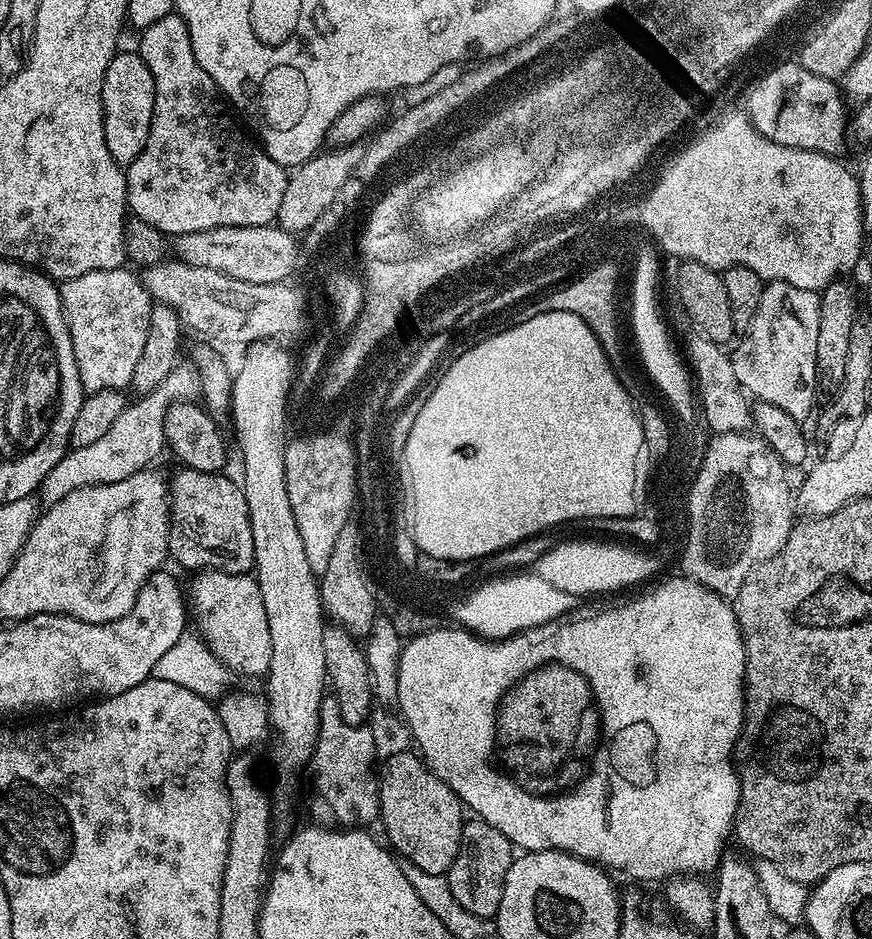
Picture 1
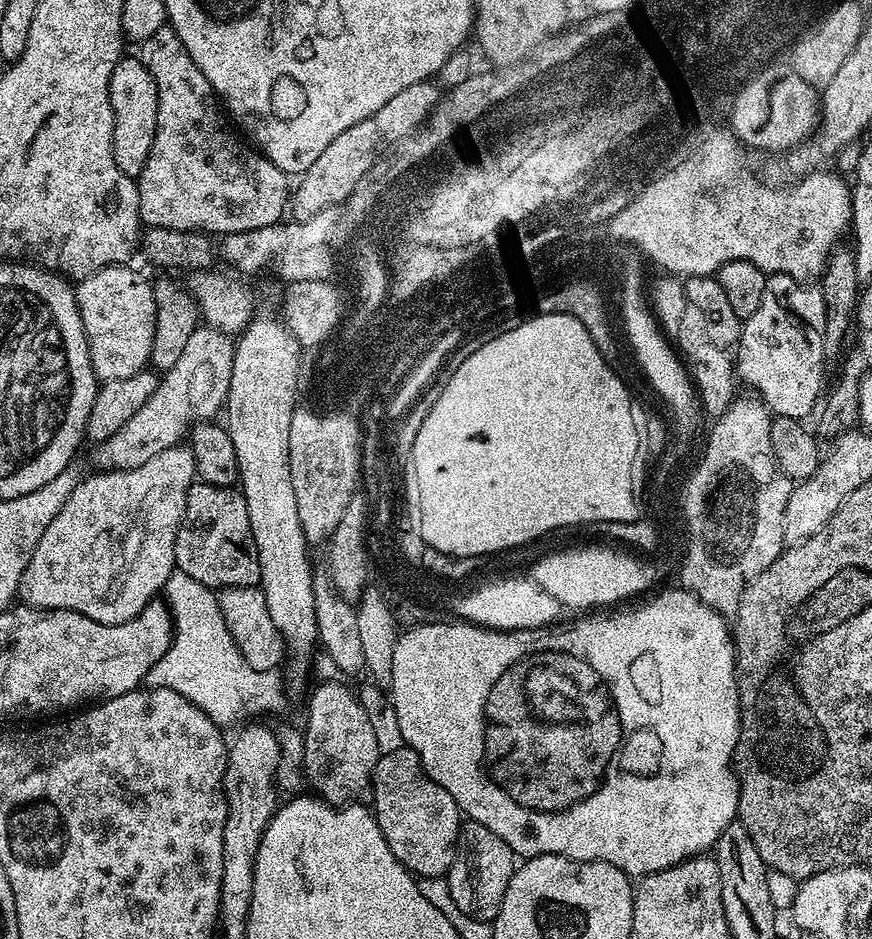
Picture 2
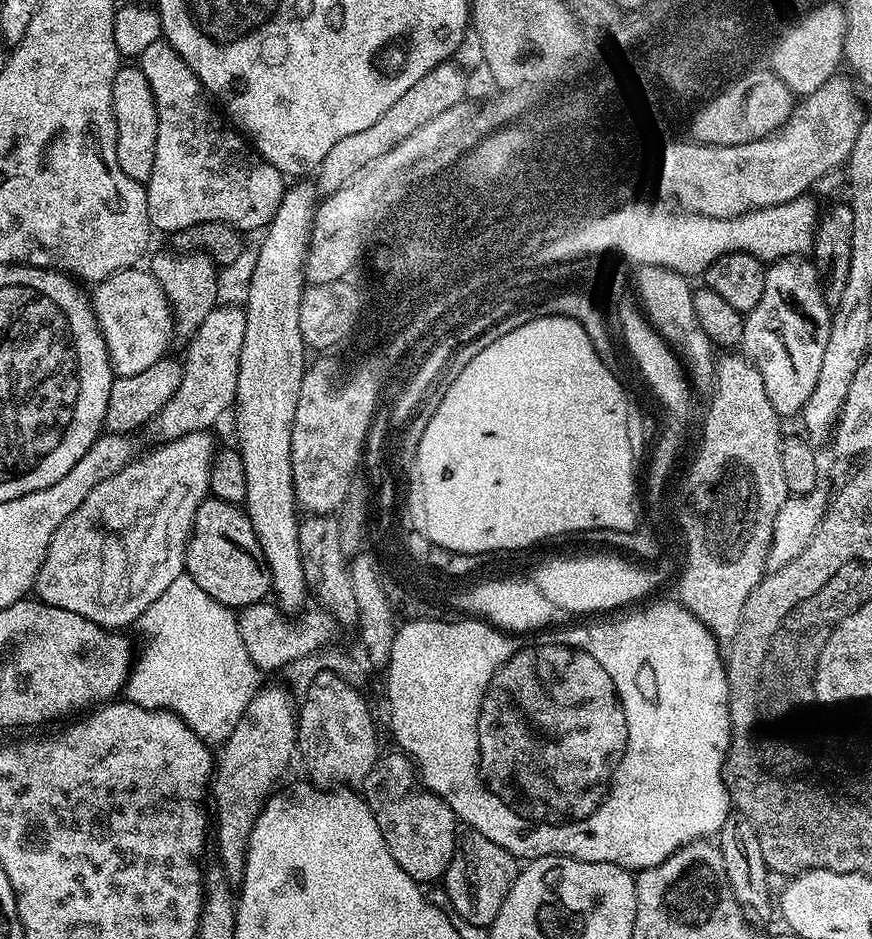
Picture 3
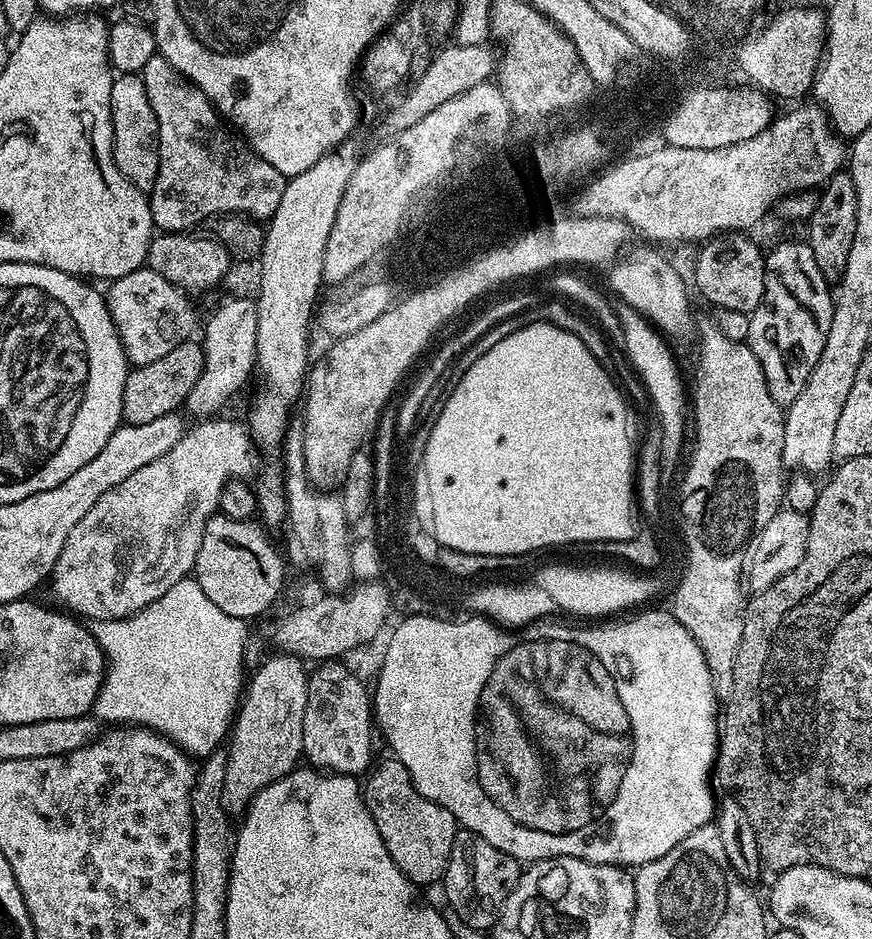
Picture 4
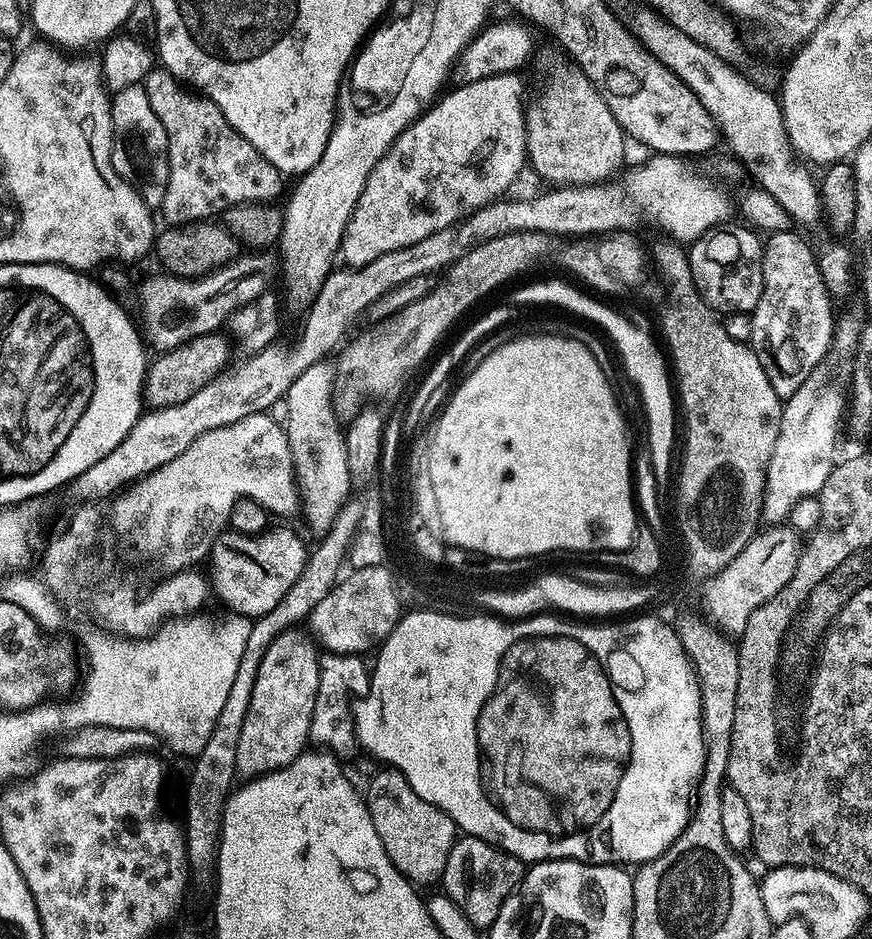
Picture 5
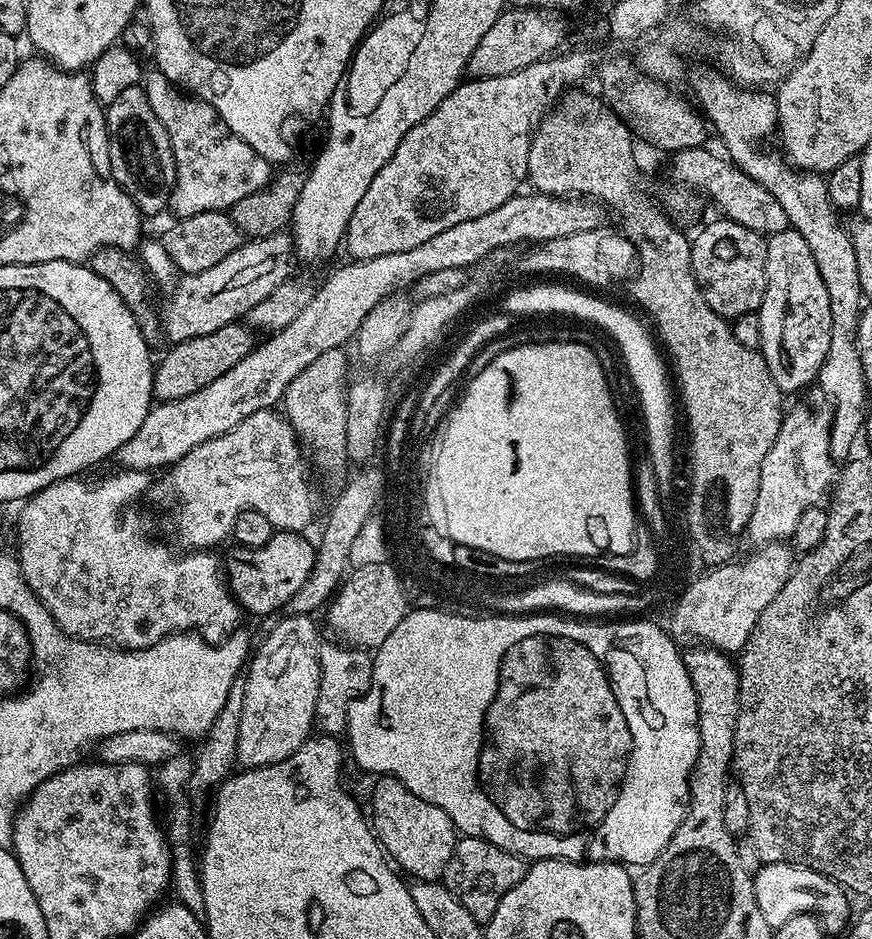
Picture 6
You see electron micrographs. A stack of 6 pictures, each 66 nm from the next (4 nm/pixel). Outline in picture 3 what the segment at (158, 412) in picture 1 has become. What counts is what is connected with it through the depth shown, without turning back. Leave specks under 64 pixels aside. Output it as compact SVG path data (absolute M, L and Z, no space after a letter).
M217 306L198 326L188 344L188 357L183 357L184 377L174 390L174 398L162 406L156 415L154 429L156 440L163 442L182 438L182 434L206 432L220 420L224 411L236 403L238 390L238 366L242 358L242 340L246 338L246 318L243 307L223 308Z

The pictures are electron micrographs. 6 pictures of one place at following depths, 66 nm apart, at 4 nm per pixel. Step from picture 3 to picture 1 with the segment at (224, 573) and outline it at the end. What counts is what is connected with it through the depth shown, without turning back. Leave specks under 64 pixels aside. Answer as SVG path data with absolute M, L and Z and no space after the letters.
M181 467L176 477L171 477L168 489L168 555L174 561L177 560L184 568L192 568L193 573L210 571L225 572L226 574L248 574L253 571L256 559L254 558L254 538L250 530L250 510L246 506L246 494L239 483L236 484L228 477L228 474L217 474L215 472L203 472L193 468Z

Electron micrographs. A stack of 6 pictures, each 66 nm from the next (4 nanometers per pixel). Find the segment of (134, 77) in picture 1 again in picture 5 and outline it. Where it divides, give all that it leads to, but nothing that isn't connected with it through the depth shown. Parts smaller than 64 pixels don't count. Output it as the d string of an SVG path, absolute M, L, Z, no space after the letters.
M143 83L131 84L111 97L112 102L112 165L118 174L131 184L132 188L146 202L149 208L159 209L168 185L168 139L158 114L150 107L150 98L146 98Z

